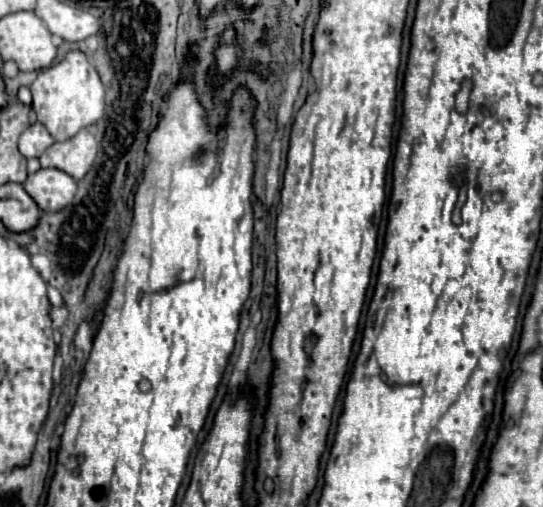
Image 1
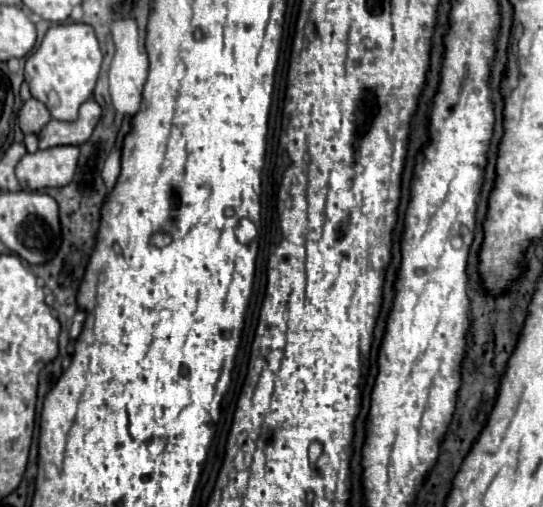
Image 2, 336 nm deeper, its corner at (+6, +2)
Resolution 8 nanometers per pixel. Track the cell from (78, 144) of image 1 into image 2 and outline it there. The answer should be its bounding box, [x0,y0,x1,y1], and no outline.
[38,100,102,150]

